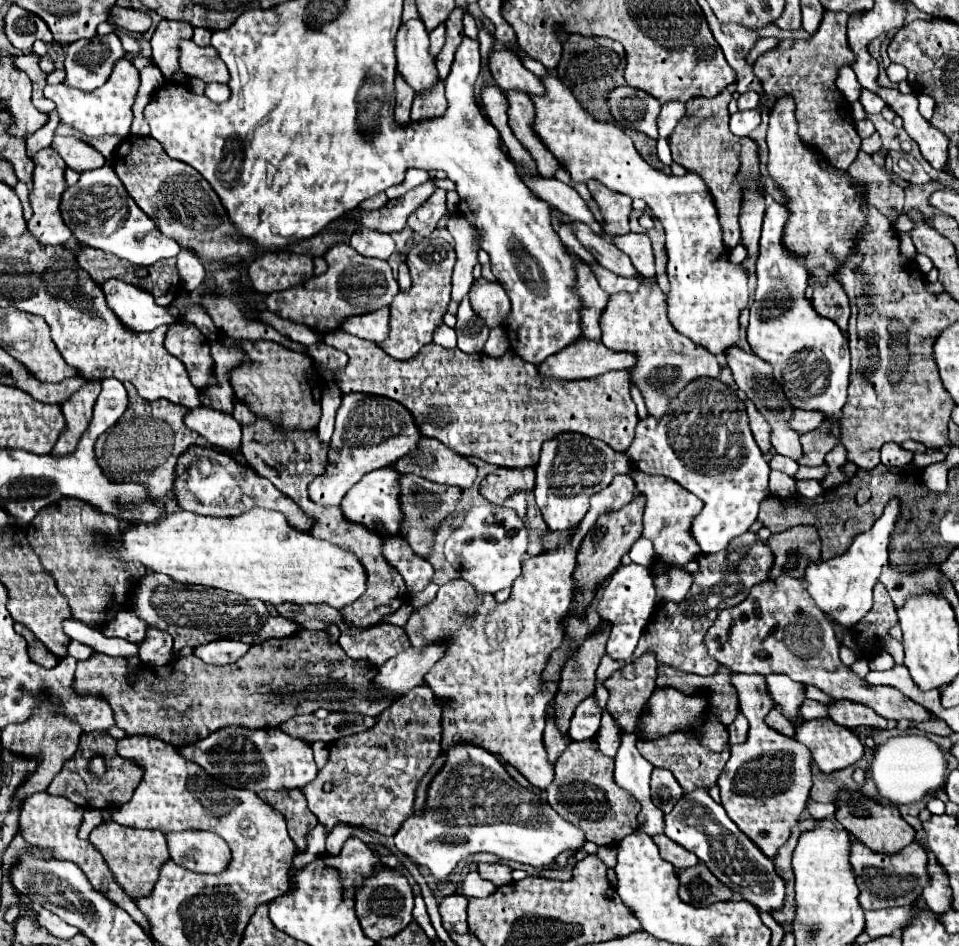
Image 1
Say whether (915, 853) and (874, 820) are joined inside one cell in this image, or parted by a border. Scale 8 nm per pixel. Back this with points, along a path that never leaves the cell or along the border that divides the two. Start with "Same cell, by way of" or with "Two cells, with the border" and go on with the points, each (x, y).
Two cells, with the border (853, 839), (860, 841), (869, 849), (875, 851), (875, 853), (882, 853), (883, 855), (896, 855), (905, 847), (911, 845), (913, 841), (916, 841)

